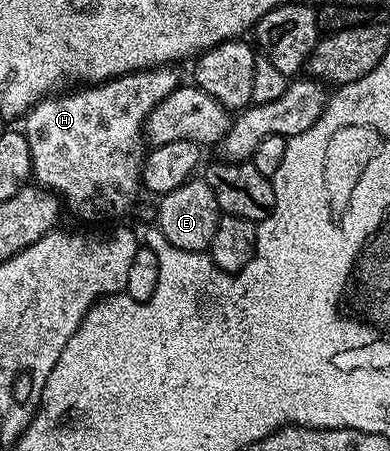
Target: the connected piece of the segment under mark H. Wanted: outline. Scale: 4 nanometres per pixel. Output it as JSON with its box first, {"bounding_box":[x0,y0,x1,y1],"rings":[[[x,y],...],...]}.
{"bounding_box":[23,66,179,221],"rings":[[[166,66],[146,68],[144,72],[128,72],[126,76],[116,76],[114,80],[102,80],[99,84],[77,86],[65,90],[69,92],[47,96],[33,105],[23,117],[27,146],[31,146],[32,179],[60,197],[64,207],[68,211],[70,208],[81,220],[120,221],[117,219],[132,210],[137,192],[142,191],[141,166],[147,151],[143,143],[145,123],[151,110],[155,110],[163,98],[179,87],[177,70],[176,67]]]}

